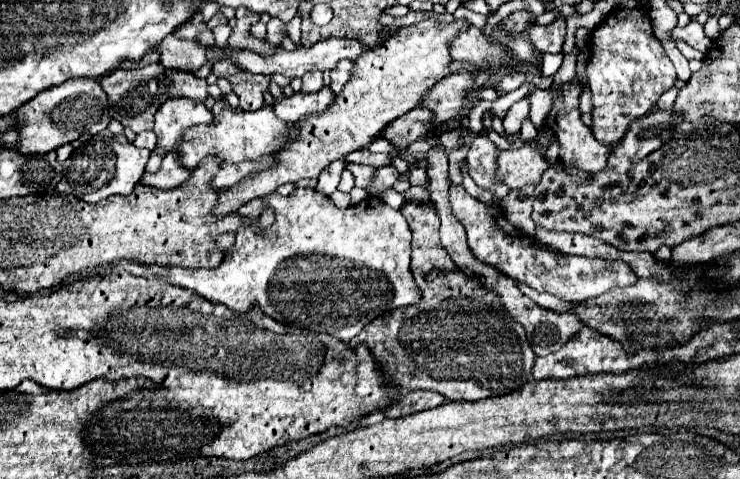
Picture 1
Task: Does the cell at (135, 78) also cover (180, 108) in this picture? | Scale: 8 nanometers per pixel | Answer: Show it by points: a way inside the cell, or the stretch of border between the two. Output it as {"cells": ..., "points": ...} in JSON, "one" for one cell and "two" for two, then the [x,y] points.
{"cells":"two","points":[[154,130],[155,114],[160,110],[162,103],[165,103],[168,99],[190,98],[204,102]]}

